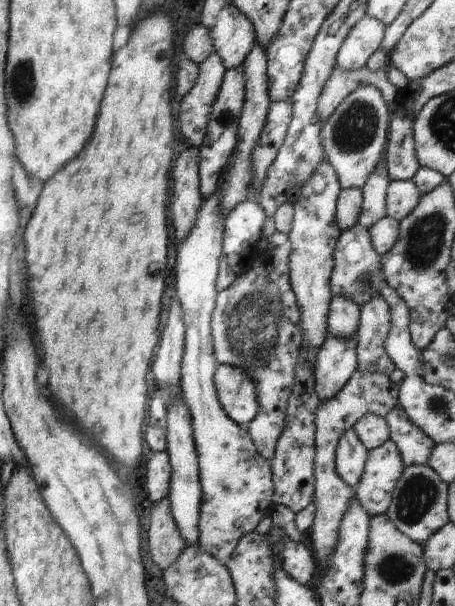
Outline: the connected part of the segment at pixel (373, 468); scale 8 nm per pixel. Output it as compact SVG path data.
M388 440L384 445L369 450L360 483L354 488L355 496L368 510L370 517L386 514L390 503L374 503L375 493L392 493L402 477L405 465L394 441Z

